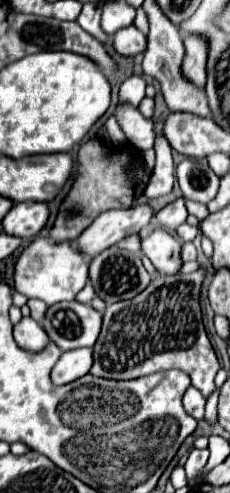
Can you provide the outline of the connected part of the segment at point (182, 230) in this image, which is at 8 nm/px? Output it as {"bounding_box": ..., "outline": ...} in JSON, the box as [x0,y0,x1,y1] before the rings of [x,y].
{"bounding_box":[175,222,199,242],"outline":[[[187,222],[181,224],[181,226],[175,230],[175,234],[177,234],[177,238],[179,238],[181,242],[191,242],[191,240],[195,240],[197,232],[199,232],[197,226],[189,226]]]}

